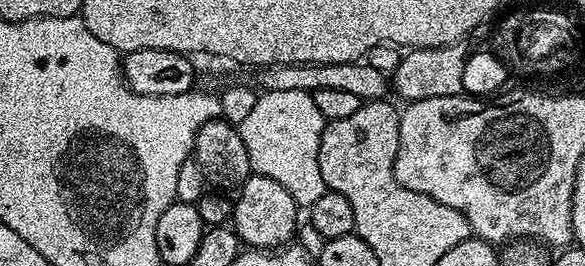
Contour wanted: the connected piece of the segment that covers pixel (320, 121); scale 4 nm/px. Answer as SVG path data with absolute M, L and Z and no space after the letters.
M299 89L272 92L273 111L258 109L244 124L249 166L256 174L279 181L297 202L298 208L308 209L327 190L323 173L319 173L319 141L327 120L319 113L312 94Z

